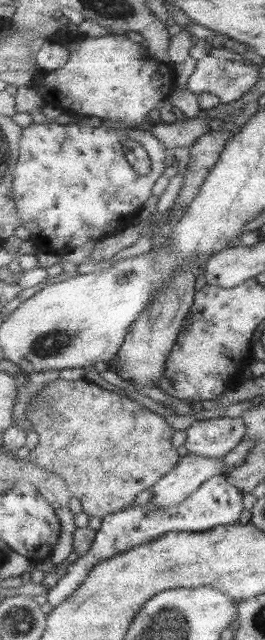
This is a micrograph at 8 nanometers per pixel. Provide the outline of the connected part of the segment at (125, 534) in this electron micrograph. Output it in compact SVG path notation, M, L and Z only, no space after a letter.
M228 474L216 476L207 481L196 493L193 493L186 502L170 509L162 509L156 505L136 505L124 511L106 516L102 529L98 532L92 551L86 557L70 565L68 572L60 579L57 586L49 593L49 603L59 607L78 592L90 572L104 558L112 559L112 556L128 551L136 546L158 540L171 531L210 531L218 525L232 525L240 523L240 517L244 513L244 492L234 485Z

